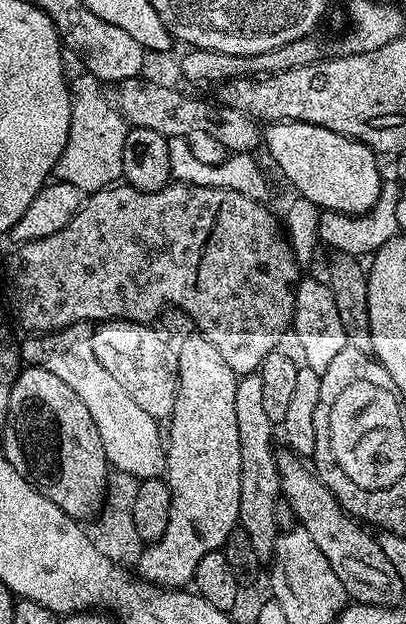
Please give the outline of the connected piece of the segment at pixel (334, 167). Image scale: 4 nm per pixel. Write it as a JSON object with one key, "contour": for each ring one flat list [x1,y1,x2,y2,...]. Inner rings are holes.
{"contour":[[273,122,263,131,262,142,265,147,268,145,269,156,284,173,285,180,296,189,295,193,313,202,321,211,337,210,340,214,359,216,368,213,378,200,382,185,376,162,378,154,361,142,355,142,353,138,338,132,330,132,330,128,318,128,305,122]]}

